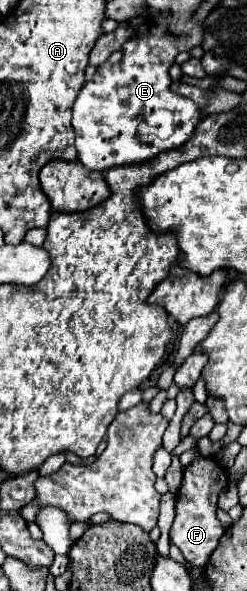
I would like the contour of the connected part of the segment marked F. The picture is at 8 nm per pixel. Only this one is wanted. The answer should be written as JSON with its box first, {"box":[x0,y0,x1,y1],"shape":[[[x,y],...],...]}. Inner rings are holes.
{"box":[171,456,229,568],"shape":[[[197,456],[183,472],[183,484],[177,494],[175,522],[171,526],[171,542],[181,550],[185,560],[193,568],[203,568],[209,562],[211,552],[217,548],[219,538],[223,536],[223,526],[217,520],[217,496],[229,484],[229,476],[221,464],[213,458]]]}

